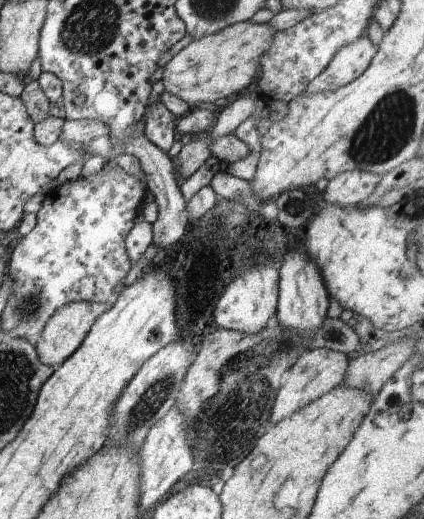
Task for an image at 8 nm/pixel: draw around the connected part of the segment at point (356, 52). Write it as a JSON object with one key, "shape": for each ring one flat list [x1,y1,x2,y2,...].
{"shape":[[362,35,358,41,342,47,326,69,310,81,304,93,326,93,352,83,370,67,377,50,378,46,367,35]]}

